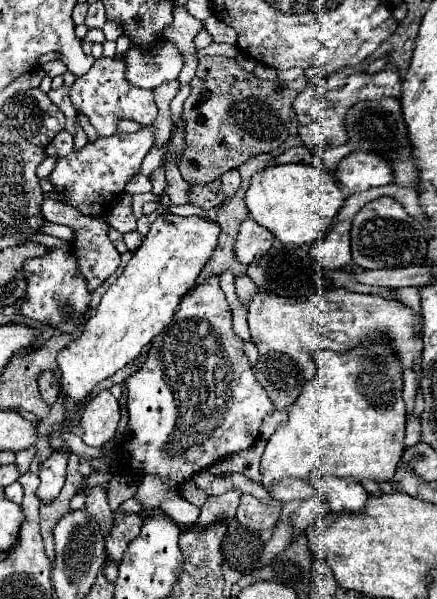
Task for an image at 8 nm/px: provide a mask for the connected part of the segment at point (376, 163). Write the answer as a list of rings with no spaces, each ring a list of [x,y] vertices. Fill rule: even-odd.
[[[358,150],[342,160],[336,180],[346,194],[354,194],[374,186],[392,184],[394,170],[382,156],[368,150]]]

